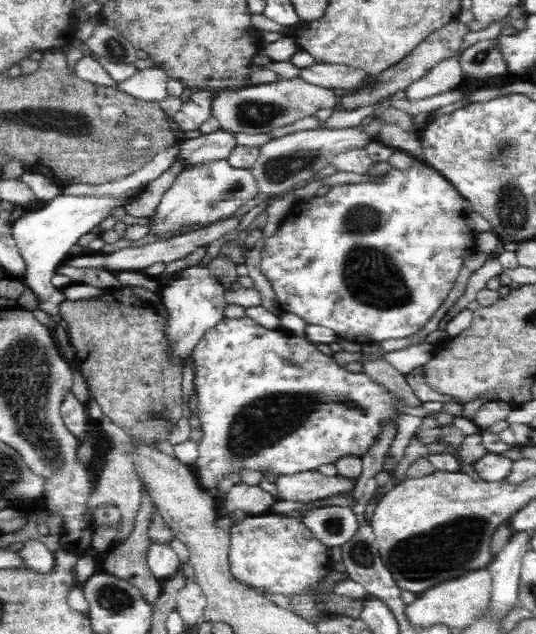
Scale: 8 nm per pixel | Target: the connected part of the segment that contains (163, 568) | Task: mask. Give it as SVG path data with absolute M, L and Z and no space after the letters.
M148 537L146 566L154 577L169 578L174 572L179 571L181 565L179 556L168 542Z

